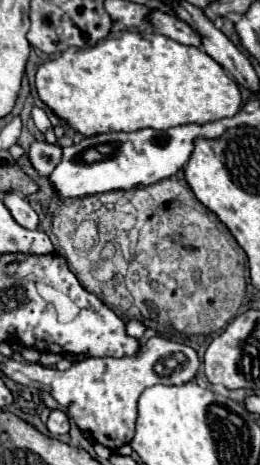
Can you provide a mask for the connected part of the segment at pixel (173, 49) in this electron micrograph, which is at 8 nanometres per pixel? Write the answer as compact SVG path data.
M125 29L117 37L107 37L93 47L69 47L57 59L39 67L35 79L41 101L65 119L85 137L109 131L137 131L143 127L169 129L185 123L211 123L233 117L241 109L241 91L237 81L199 47L187 47L159 33L141 33Z

